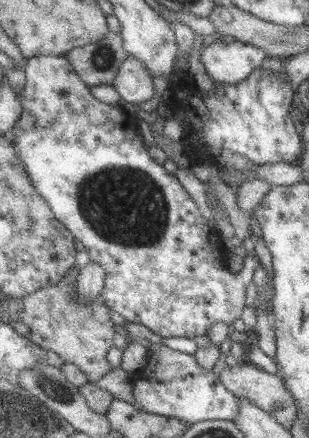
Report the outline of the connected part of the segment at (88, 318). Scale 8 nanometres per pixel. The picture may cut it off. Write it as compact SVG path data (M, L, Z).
M65 278L58 285L52 288L44 288L20 301L24 306L24 311L21 315L22 320L31 328L32 335L29 337L36 343L46 349L57 351L66 363L75 364L86 373L90 382L97 382L104 375L108 374L110 363L106 361L106 351L114 345L114 325L108 317L108 304L105 300L99 298L93 303L79 303L77 297L76 281L72 282Z

